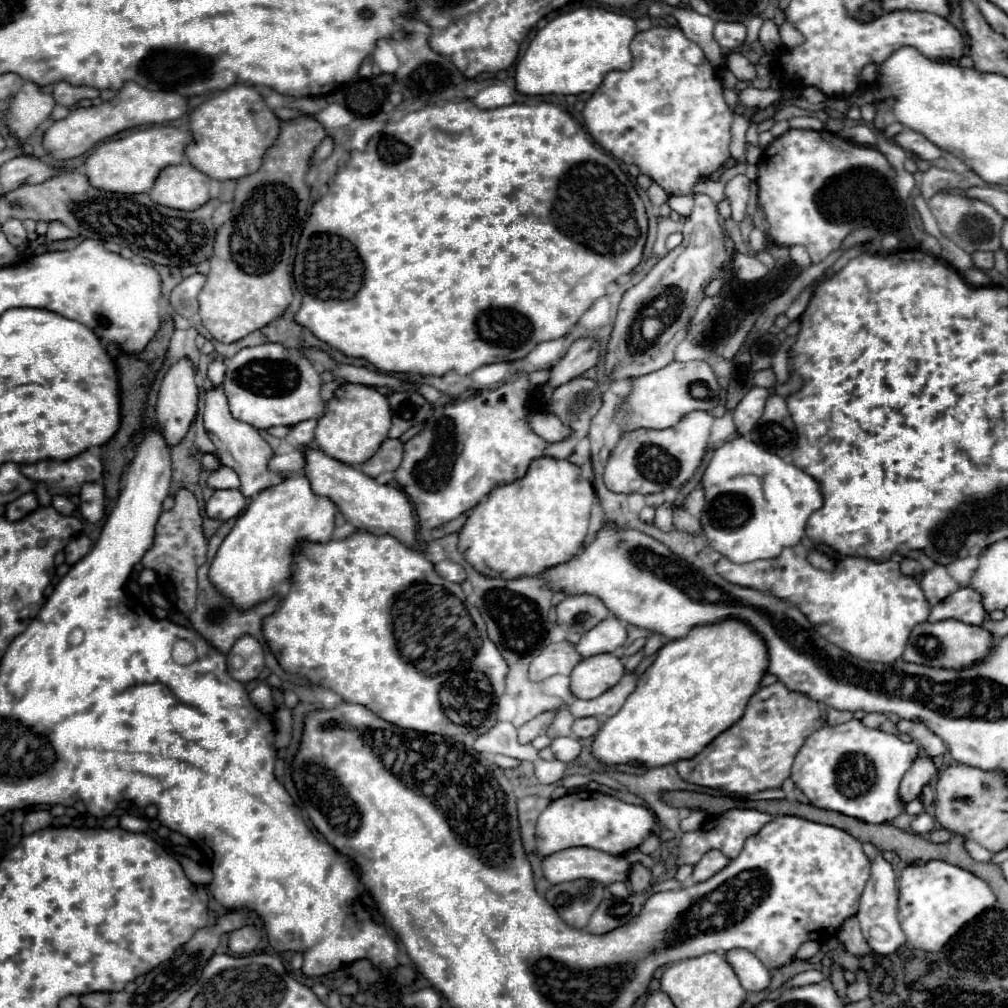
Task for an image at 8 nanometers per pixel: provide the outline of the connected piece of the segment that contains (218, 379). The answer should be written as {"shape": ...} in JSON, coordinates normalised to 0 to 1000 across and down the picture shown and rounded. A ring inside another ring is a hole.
{"shape":[[[211,358],[211,360],[207,362],[205,374],[209,376],[211,382],[219,384],[219,382],[221,382],[221,374],[223,374],[223,362],[221,362],[221,358]]]}

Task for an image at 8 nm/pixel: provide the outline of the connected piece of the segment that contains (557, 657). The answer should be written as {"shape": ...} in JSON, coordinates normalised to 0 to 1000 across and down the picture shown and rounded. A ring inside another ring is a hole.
{"shape":[[[564,636],[557,638],[547,638],[543,640],[537,650],[527,658],[525,662],[525,672],[529,676],[537,676],[547,670],[564,670],[568,662],[576,656],[578,652],[572,648],[570,640]]]}

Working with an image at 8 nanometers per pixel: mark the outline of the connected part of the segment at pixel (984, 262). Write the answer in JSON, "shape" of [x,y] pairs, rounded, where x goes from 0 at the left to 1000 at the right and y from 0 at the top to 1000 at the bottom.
{"shape":[[[963,251],[963,257],[965,257],[965,263],[971,267],[977,267],[977,269],[985,267],[985,251]]]}

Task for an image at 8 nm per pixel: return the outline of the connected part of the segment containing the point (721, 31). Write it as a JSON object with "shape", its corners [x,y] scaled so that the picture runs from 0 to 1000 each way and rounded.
{"shape":[[[713,21],[713,23],[709,23],[707,35],[709,35],[709,41],[713,45],[717,45],[717,49],[727,49],[739,41],[741,29],[739,29],[739,25],[733,25],[733,23]]]}

